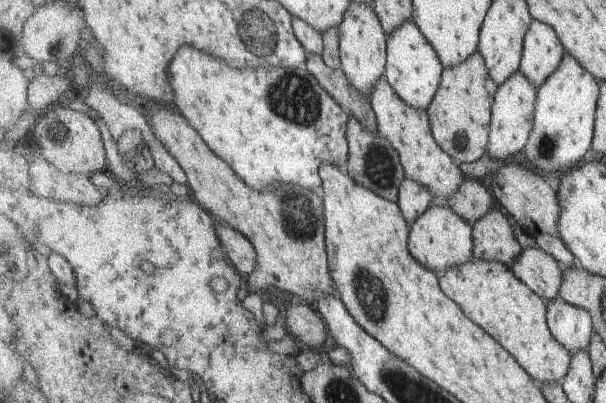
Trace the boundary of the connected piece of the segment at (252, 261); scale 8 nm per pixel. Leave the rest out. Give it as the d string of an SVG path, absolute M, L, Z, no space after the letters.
M217 223L216 232L228 258L243 276L257 272L258 252L241 231L230 224Z

